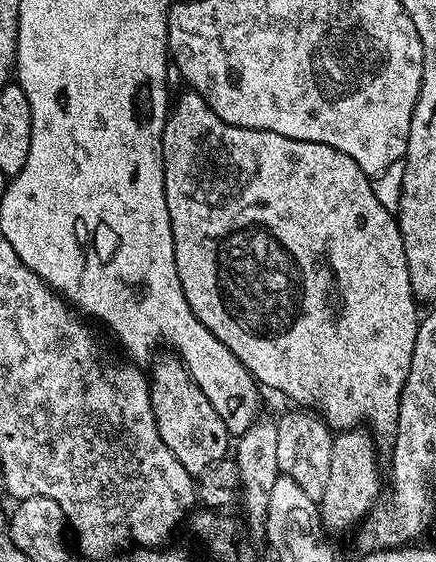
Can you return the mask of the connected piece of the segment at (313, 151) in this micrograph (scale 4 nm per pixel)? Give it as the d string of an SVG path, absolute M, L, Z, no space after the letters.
M186 90L169 109L162 135L162 161L176 254L176 274L180 274L180 286L184 290L184 298L188 298L192 314L196 314L196 318L200 318L200 322L212 330L215 338L232 350L232 354L263 389L271 388L295 400L295 405L317 410L331 429L349 430L365 426L374 437L377 455L393 457L394 443L398 437L398 409L402 403L402 388L412 366L420 304L408 278L408 258L404 258L404 238L400 234L398 217L376 198L371 177L366 176L358 163L348 158L348 154L340 154L340 150L332 150L332 146L284 138L284 134L272 134L268 130L232 126L220 119L208 102L204 102L201 94L193 90Z

